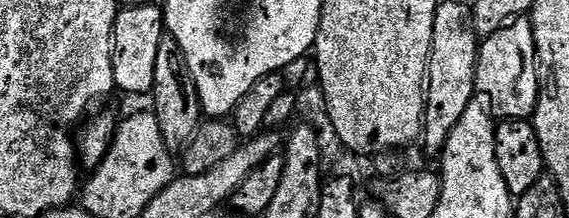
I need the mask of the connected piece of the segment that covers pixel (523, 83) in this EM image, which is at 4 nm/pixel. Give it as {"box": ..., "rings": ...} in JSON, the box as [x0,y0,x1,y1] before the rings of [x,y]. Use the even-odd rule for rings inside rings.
{"box":[475,18,538,120],"rings":[[[529,18],[511,19],[496,29],[496,33],[481,40],[475,81],[477,90],[499,120],[530,119],[533,116],[538,108],[538,50],[534,26]]]}

